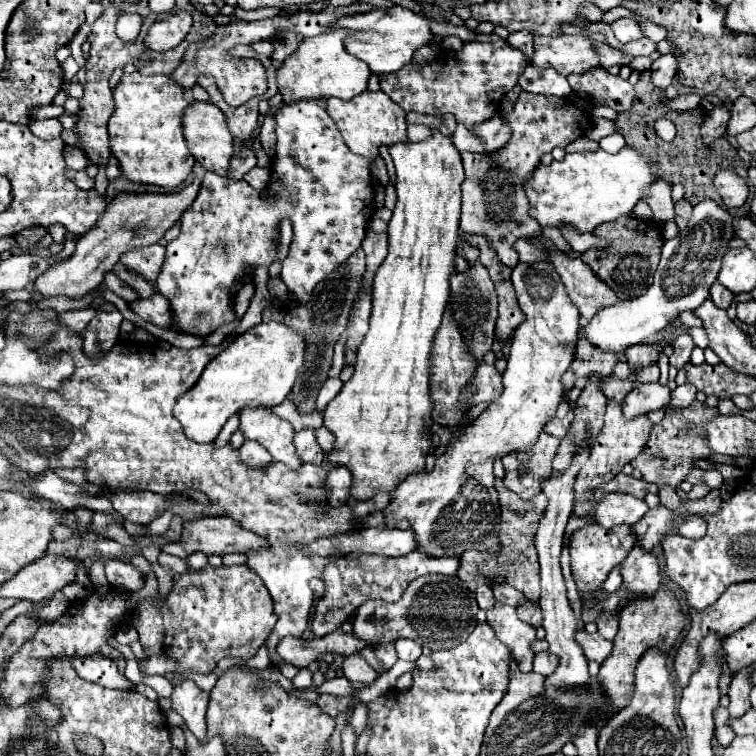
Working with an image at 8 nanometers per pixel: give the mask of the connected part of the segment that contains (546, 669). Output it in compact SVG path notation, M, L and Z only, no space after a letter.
M544 651L544 653L538 653L534 657L534 671L536 673L542 673L544 677L548 677L550 673L554 673L558 667L558 657L550 651Z

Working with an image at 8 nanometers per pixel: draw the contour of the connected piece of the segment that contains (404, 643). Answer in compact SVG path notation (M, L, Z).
M398 639L394 647L398 653L398 659L404 659L404 661L416 661L422 655L422 647L410 639Z

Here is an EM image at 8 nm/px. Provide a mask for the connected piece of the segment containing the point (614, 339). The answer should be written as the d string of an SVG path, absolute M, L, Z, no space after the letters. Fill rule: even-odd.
M704 199L698 205L694 205L686 229L682 229L678 237L664 243L660 265L654 273L654 281L648 287L648 291L642 297L632 299L630 303L622 301L622 305L602 309L602 313L598 313L598 317L594 317L584 327L588 341L592 345L598 345L600 349L620 353L634 343L648 343L682 311L698 309L698 305L702 305L710 297L710 285L718 277L722 257L732 237L734 237L734 215L728 209L724 209L712 199Z

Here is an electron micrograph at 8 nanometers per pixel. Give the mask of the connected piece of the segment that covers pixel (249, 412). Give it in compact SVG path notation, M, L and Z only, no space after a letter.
M244 407L240 411L240 431L246 439L258 441L274 461L286 463L290 469L302 465L300 455L292 443L294 427L278 417L270 407Z

